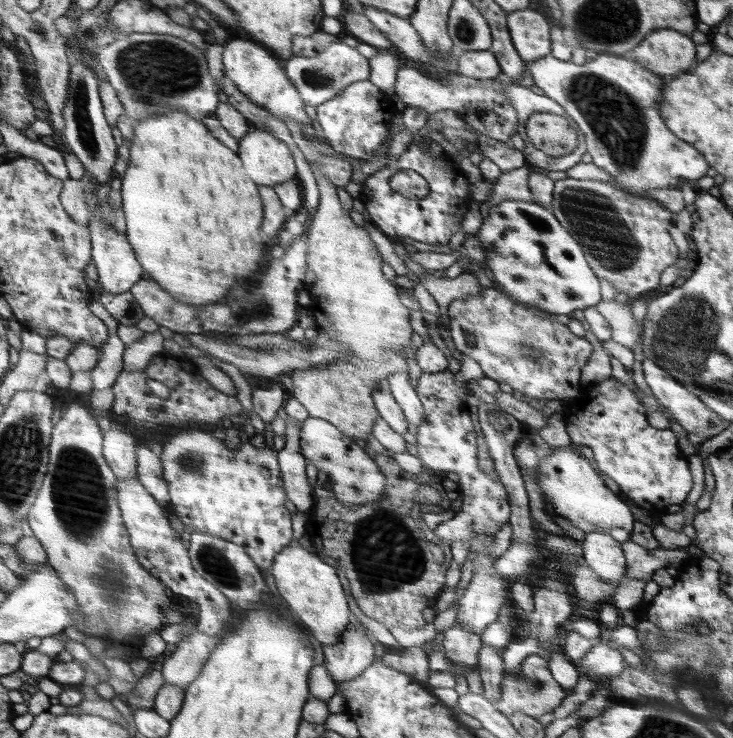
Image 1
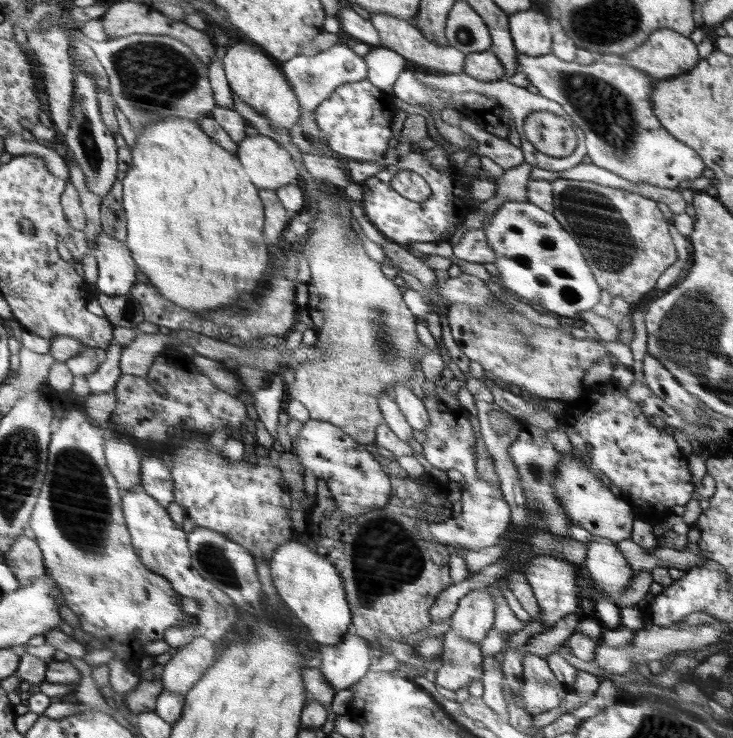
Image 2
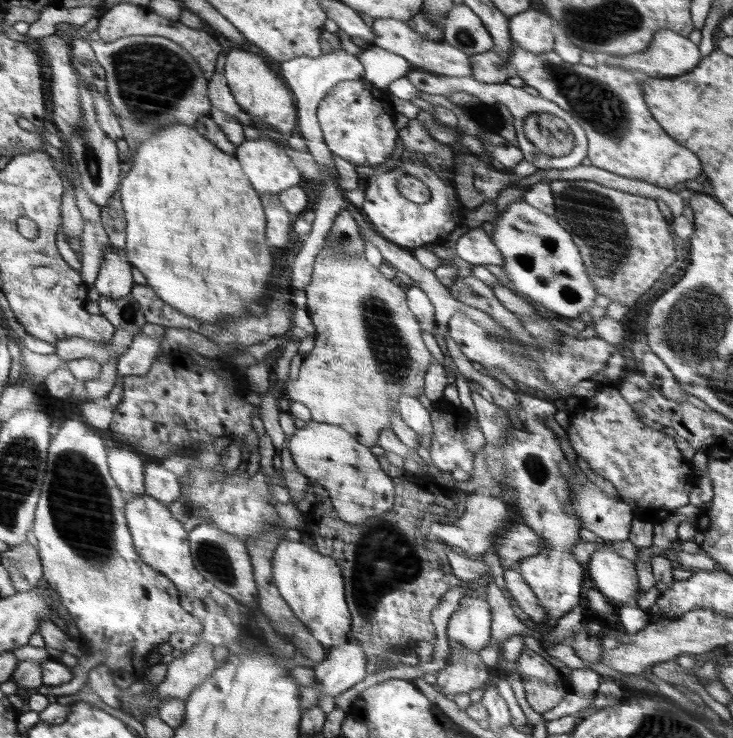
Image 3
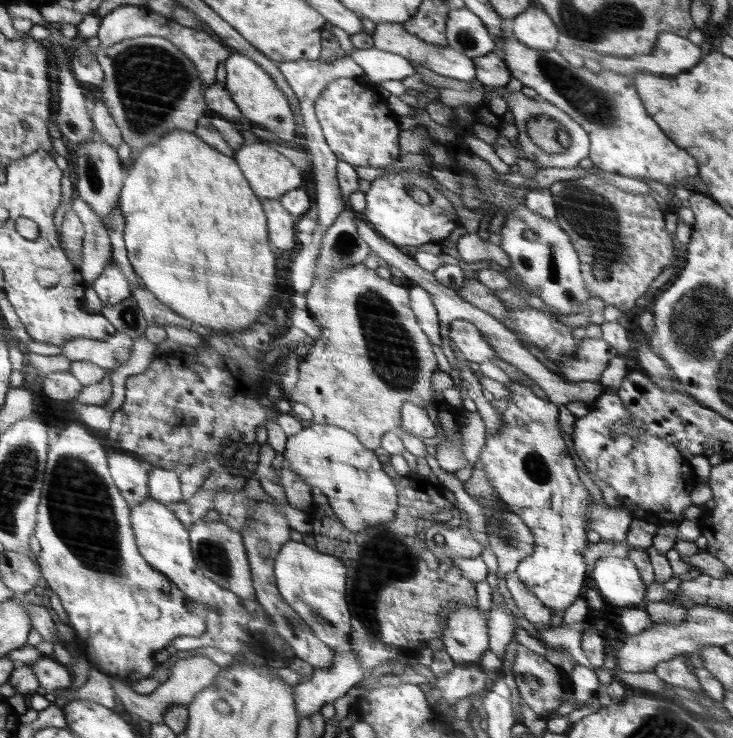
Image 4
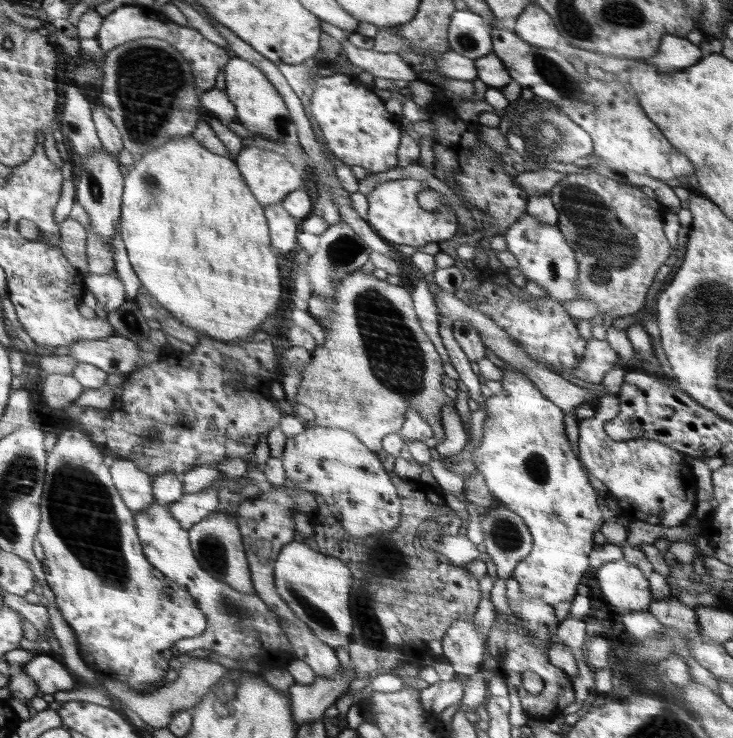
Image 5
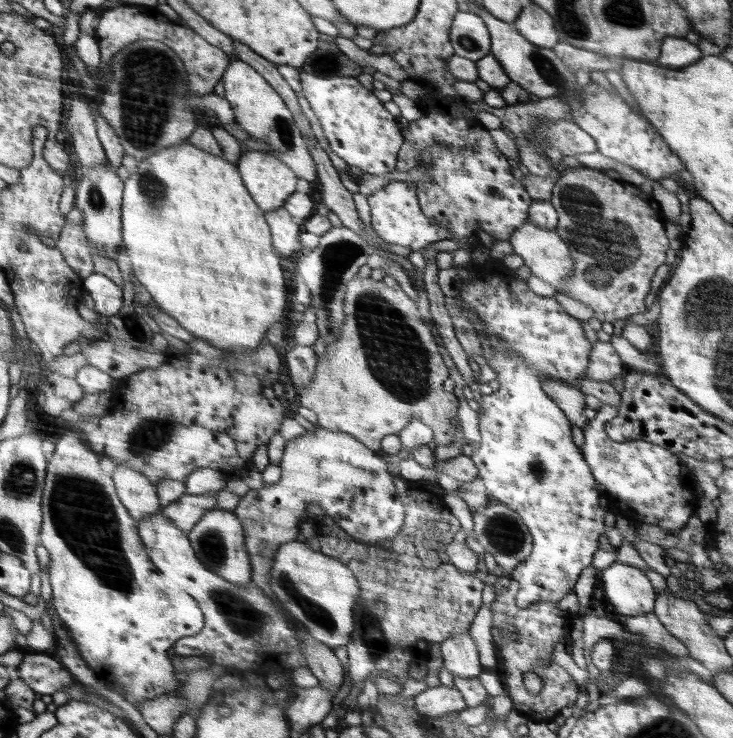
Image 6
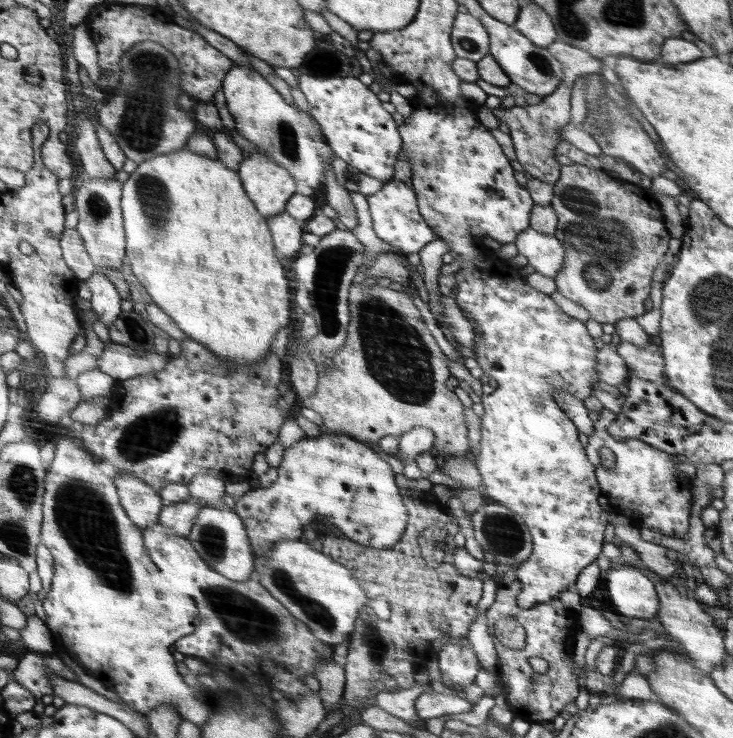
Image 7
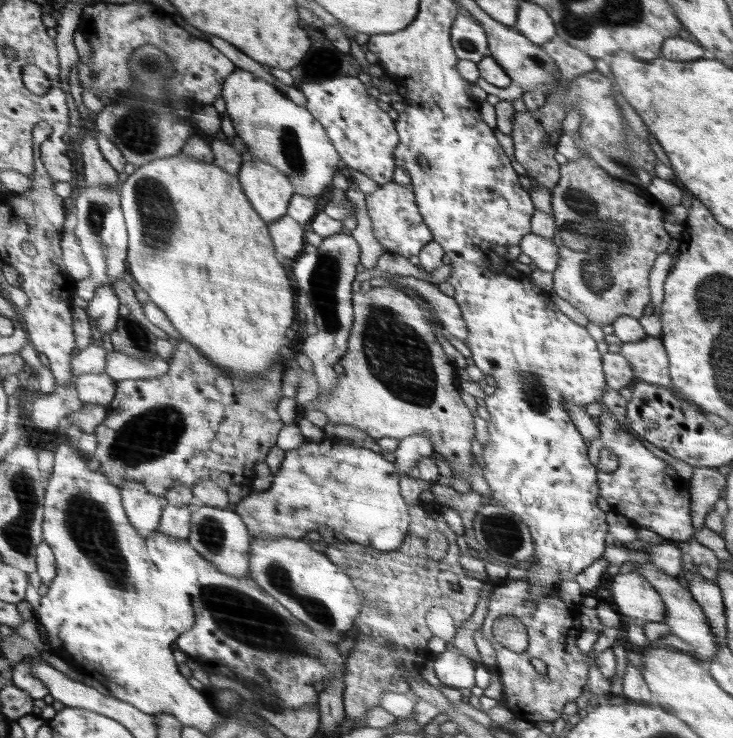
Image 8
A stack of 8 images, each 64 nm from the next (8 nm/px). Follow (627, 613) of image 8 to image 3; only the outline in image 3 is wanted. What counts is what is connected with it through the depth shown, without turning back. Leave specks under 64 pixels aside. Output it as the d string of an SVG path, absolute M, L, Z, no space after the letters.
M600 545L592 553L587 565L590 566L590 578L594 580L595 588L606 598L619 606L636 602L640 587L635 563L630 562L630 559L606 545Z

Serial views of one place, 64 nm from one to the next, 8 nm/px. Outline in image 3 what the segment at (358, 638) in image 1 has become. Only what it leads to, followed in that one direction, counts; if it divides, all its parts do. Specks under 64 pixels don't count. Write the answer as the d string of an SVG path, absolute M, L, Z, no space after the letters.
M350 637L345 645L326 648L326 658L313 671L316 687L301 689L301 709L306 710L318 705L319 697L326 694L336 697L364 681L366 673L367 655L361 645Z

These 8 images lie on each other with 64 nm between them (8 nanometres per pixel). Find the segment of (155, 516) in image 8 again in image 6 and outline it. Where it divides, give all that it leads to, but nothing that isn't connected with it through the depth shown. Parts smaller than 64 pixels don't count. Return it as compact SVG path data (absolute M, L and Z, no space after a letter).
M124 462L117 465L113 477L126 509L138 522L162 508L155 486L146 475L142 475Z

